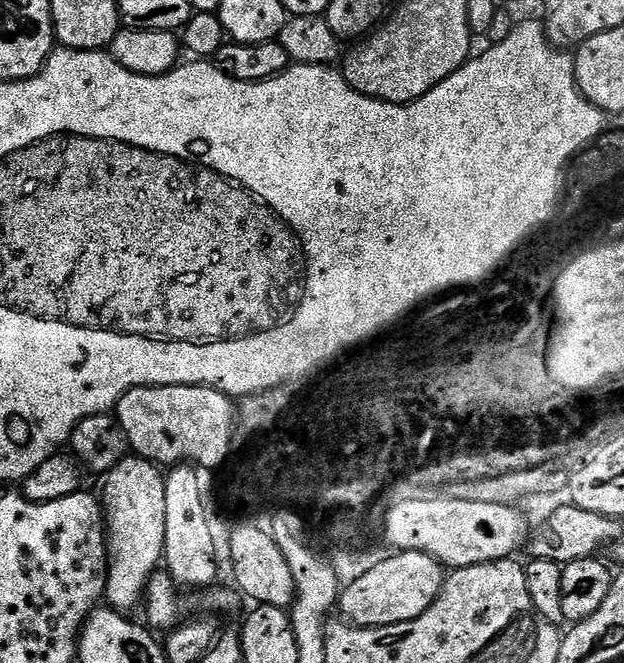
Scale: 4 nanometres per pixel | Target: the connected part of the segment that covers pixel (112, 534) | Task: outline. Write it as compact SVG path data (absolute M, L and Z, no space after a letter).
M137 456L120 460L105 475L104 490L100 493L102 515L105 519L105 540L108 550L107 586L105 599L117 611L128 612L141 603L157 564L163 559L166 526L166 498L162 484L156 486L156 494L148 493L151 478L142 476L155 471L152 461Z

